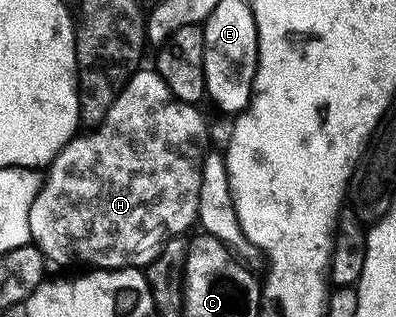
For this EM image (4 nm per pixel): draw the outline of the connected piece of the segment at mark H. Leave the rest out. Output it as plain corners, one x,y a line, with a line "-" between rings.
138,69
133,72
129,82
117,92
117,100
111,105
111,109
104,123
92,133
78,134
65,144
64,149
57,154
51,166
48,168
49,181
42,187
41,193
35,195
34,203
27,214
27,222
30,225
30,237
38,251
45,256
50,264
53,263
89,263
93,269
116,269
118,267
136,267
144,269
160,251
165,248
168,239
176,239
184,236
185,230
192,223
196,224
201,209
200,193
202,186
202,168
206,162
207,149
205,149
205,119
197,112
198,108
192,103
179,101
167,89
167,85
157,76
156,70

